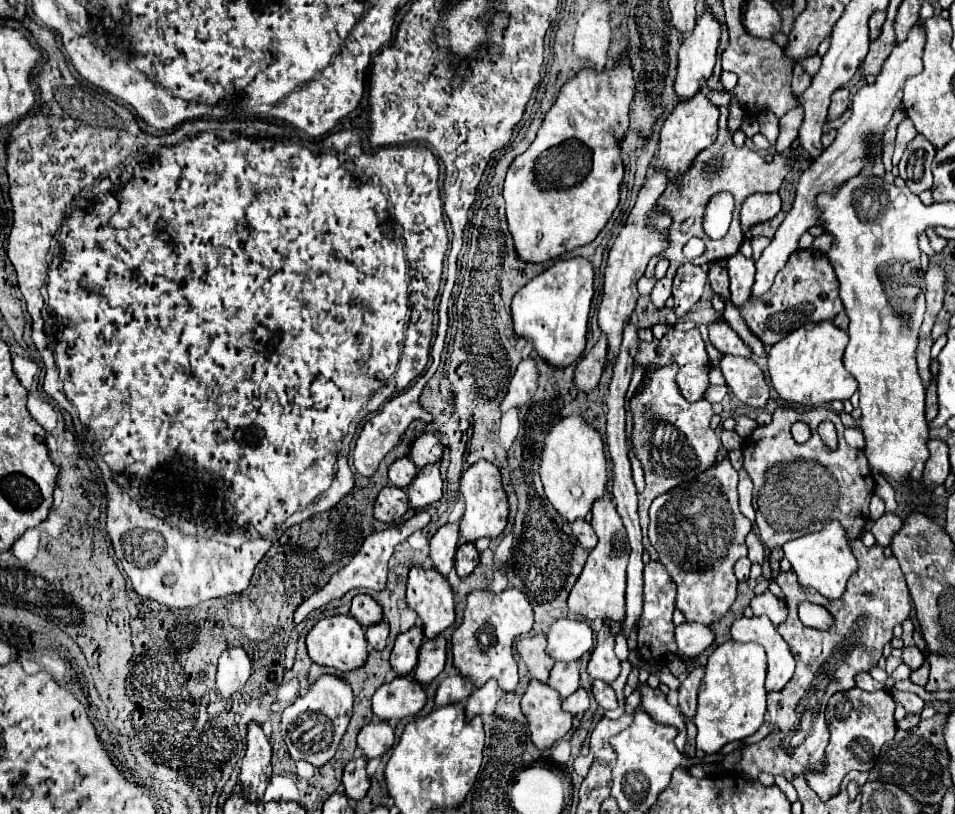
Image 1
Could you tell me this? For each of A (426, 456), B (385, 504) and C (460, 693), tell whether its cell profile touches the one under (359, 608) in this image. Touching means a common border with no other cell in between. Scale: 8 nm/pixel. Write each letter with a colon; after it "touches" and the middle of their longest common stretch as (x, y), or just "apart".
A: apart
B: apart
C: apart

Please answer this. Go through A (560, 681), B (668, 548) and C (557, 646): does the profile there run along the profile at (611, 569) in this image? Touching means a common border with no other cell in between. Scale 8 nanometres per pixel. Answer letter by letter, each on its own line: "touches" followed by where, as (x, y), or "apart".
A: apart
B: apart
C: touches (579, 618)

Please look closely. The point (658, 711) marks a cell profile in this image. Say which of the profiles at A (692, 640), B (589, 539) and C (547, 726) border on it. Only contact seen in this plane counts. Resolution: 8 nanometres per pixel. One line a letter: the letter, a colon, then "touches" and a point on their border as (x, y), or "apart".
A: apart
B: apart
C: apart

